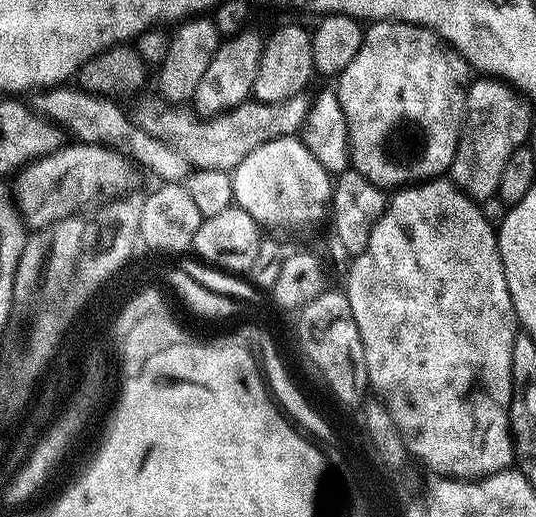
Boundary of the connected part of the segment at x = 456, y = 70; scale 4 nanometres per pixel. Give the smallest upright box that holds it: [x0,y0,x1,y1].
[336,21,468,189]

